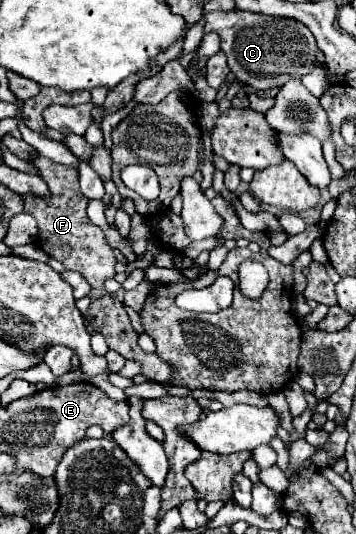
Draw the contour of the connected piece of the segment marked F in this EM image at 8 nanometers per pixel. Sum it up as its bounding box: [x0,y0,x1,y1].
[25,155,115,287]

